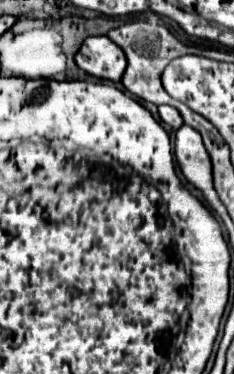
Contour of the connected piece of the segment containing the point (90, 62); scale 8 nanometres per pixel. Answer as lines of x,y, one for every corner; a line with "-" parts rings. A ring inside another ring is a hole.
90,36
76,52
76,64
96,78
120,80
126,68
126,56
108,36

